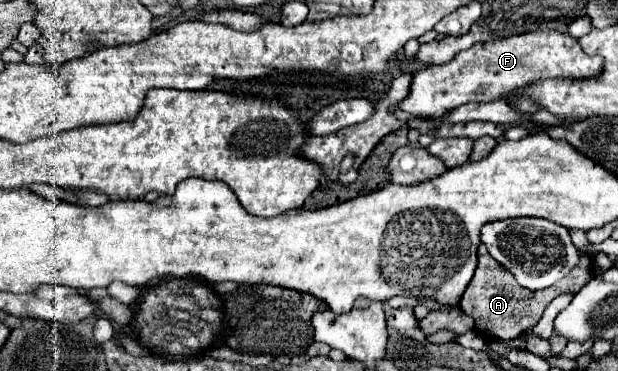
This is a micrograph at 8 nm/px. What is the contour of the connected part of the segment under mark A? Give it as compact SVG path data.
M480 244L480 248L478 248L476 276L468 284L468 288L466 288L466 292L464 292L462 300L460 300L460 308L462 308L464 314L468 314L468 316L474 318L474 328L482 336L510 340L510 338L516 338L518 334L530 330L540 320L540 316L544 314L546 306L558 294L564 294L564 292L576 294L586 284L586 280L592 278L592 266L594 266L592 264L592 256L590 254L580 254L580 264L576 264L576 268L572 268L572 272L564 280L560 280L554 286L548 286L544 290L532 292L532 290L522 288L516 282L516 278L488 254L486 246Z

